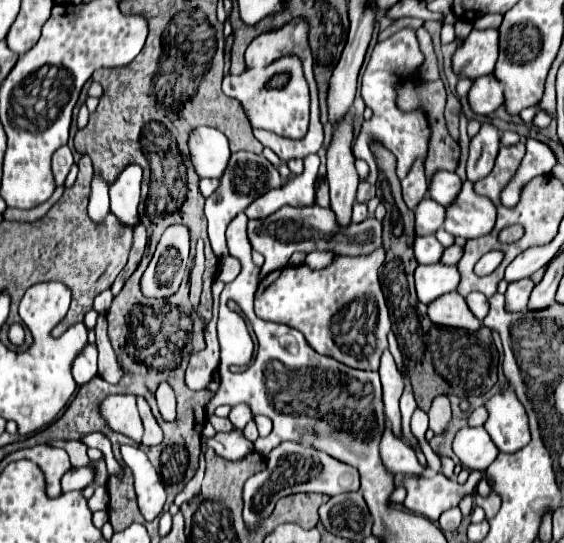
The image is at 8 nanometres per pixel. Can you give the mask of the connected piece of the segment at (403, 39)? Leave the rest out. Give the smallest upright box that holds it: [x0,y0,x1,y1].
[352,27,430,183]

